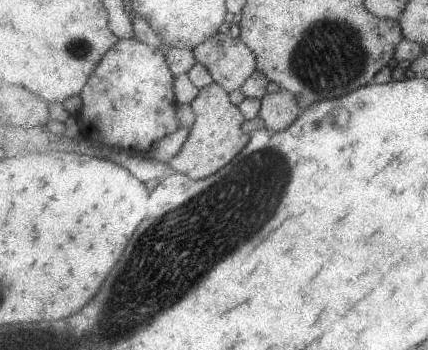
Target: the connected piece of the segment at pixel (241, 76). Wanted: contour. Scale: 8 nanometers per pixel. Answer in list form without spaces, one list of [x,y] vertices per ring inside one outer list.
[[[218,33],[193,49],[199,62],[204,63],[216,79],[229,91],[242,89],[259,69],[258,57],[243,38]]]

